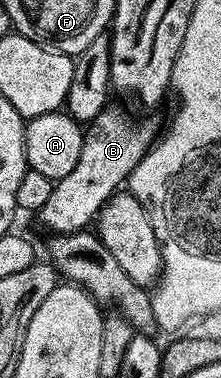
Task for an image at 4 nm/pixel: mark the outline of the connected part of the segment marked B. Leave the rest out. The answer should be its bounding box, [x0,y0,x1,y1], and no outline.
[37,106,157,234]

